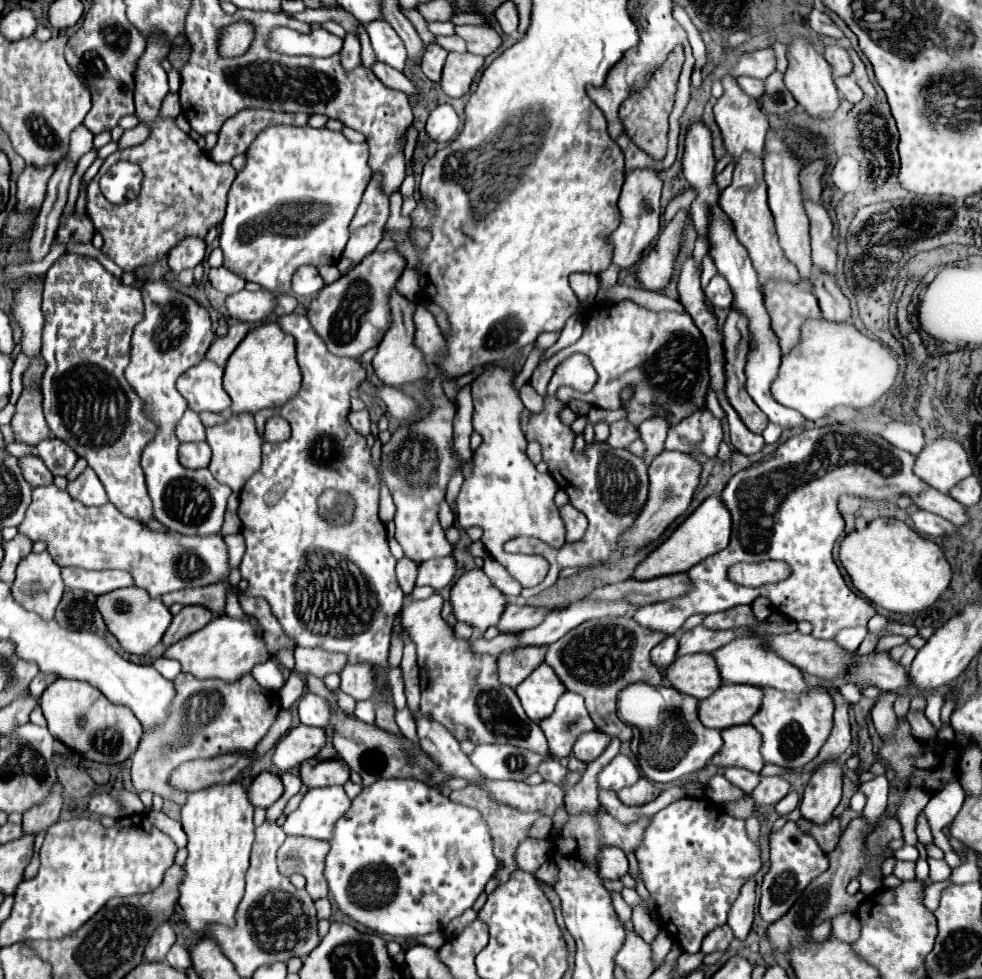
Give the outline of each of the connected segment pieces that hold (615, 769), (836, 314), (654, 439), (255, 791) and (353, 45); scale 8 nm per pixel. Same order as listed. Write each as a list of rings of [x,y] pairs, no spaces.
[[[618,754],[598,776],[598,786],[606,790],[620,790],[640,780],[640,772],[630,758]]]
[[[816,272],[812,294],[818,300],[820,312],[826,320],[832,322],[850,322],[850,304],[848,298],[840,292],[836,280],[830,274]]]
[[[648,418],[648,422],[642,422],[638,426],[638,430],[640,430],[642,442],[646,444],[644,460],[646,460],[646,464],[650,464],[652,458],[664,450],[668,422],[664,422],[664,418]]]
[[[260,772],[250,788],[248,788],[248,798],[256,808],[270,808],[284,792],[284,786],[274,772]]]
[[[348,34],[344,38],[344,48],[340,52],[340,62],[344,66],[344,70],[354,70],[356,66],[362,66],[362,58],[360,58],[360,42],[356,36]]]

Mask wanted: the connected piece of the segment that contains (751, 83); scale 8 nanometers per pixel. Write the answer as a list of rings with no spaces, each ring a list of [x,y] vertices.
[[[740,76],[740,78],[738,78],[738,84],[740,84],[740,88],[742,88],[746,94],[750,94],[750,96],[754,96],[754,98],[760,98],[760,94],[764,94],[764,80]]]

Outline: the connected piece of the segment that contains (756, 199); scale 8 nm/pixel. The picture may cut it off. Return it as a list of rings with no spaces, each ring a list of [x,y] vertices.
[[[754,154],[740,156],[740,162],[736,162],[732,184],[726,190],[722,190],[722,194],[720,194],[720,208],[732,220],[738,242],[748,250],[752,264],[760,276],[760,286],[768,278],[786,278],[794,284],[800,284],[796,266],[788,262],[788,258],[784,256],[780,244],[778,244],[778,236],[774,230],[774,218],[766,204],[766,182],[764,182],[762,158],[756,158]]]

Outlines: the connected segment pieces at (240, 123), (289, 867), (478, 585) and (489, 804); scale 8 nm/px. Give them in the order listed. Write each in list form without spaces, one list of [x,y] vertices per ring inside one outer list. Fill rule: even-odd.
[[[246,110],[236,114],[232,120],[226,120],[220,134],[218,144],[210,150],[210,158],[214,162],[230,162],[238,154],[246,154],[250,142],[256,140],[260,130],[266,130],[274,124],[284,126],[302,126],[308,122],[308,114],[288,114],[288,112],[270,112],[270,110]]]
[[[288,836],[278,850],[278,870],[284,876],[302,874],[306,878],[306,892],[312,900],[328,896],[328,884],[324,878],[324,858],[330,844],[314,838]]]
[[[482,568],[464,572],[452,586],[450,600],[456,618],[480,632],[494,626],[506,606],[506,596],[490,582]]]
[[[466,786],[466,788],[462,788],[462,790],[454,790],[454,802],[458,802],[458,804],[466,804],[466,806],[470,806],[470,808],[476,808],[476,810],[482,814],[482,818],[484,818],[484,822],[488,824],[490,834],[492,834],[494,854],[496,854],[496,858],[498,858],[498,860],[502,860],[502,862],[504,862],[504,870],[498,874],[498,882],[500,882],[500,884],[502,884],[502,882],[506,882],[506,880],[508,880],[508,876],[516,870],[514,850],[516,850],[516,846],[518,846],[522,840],[526,840],[526,838],[528,838],[528,828],[530,828],[530,824],[538,818],[538,814],[524,814],[524,812],[512,810],[510,806],[498,804],[498,802],[490,800],[490,798],[488,798],[488,794],[486,794],[484,790],[474,788],[474,786]]]

